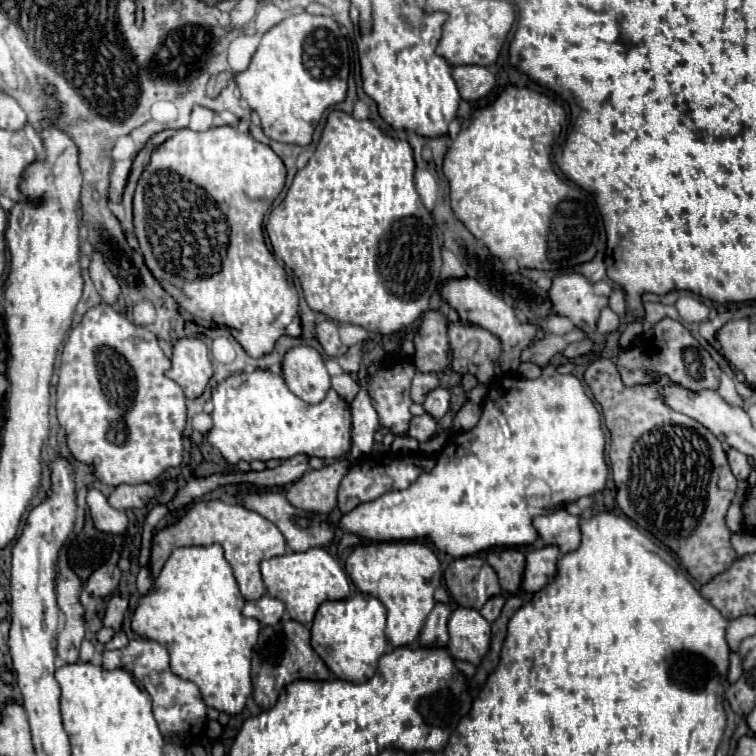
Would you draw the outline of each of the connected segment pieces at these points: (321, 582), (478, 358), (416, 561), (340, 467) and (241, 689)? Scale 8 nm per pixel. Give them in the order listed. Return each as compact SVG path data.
M309 548L307 552L287 552L283 556L263 560L261 574L269 596L279 598L285 604L289 616L305 626L313 622L319 604L327 600L345 600L351 592L349 578L345 576L339 562L325 548Z
M449 324L449 342L453 352L453 370L475 374L479 382L489 384L495 376L495 364L501 354L501 342L481 326Z
M373 542L357 546L347 558L345 570L363 594L377 598L387 608L387 640L395 648L415 644L435 606L433 592L441 584L437 556L419 542Z
M335 460L321 470L309 470L287 490L287 500L301 510L331 512L337 504L337 488L349 470L349 462Z
M219 544L183 546L173 550L151 590L137 600L131 630L155 640L171 654L171 670L199 686L207 706L227 714L245 708L253 692L251 648L259 636L259 622L241 614L245 598Z

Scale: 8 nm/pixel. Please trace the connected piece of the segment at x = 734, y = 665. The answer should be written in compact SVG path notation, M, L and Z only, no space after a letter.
M731 652L729 660L731 660L731 666L729 666L729 684L733 684L741 676L741 658L739 658L737 652Z

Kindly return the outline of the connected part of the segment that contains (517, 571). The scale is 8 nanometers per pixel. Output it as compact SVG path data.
M507 548L507 550L499 550L499 552L493 550L487 554L487 562L497 572L499 584L505 592L515 594L521 590L525 556L519 550L515 550L515 548Z

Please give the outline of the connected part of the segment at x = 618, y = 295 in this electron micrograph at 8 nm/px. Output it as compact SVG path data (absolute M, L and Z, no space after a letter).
M613 290L613 294L609 296L609 308L613 312L617 312L619 316L623 316L627 312L627 306L625 306L625 296L621 290Z

